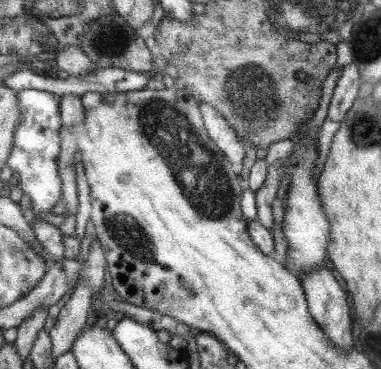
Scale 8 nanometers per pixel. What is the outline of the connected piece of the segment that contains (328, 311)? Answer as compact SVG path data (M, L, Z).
M313 268L309 272L296 273L296 277L300 281L304 295L307 297L308 311L311 313L312 319L320 326L324 335L329 340L332 340L332 343L336 344L336 347L349 349L353 345L353 339L351 339L351 315L349 315L347 297L341 291L335 277L326 268Z

